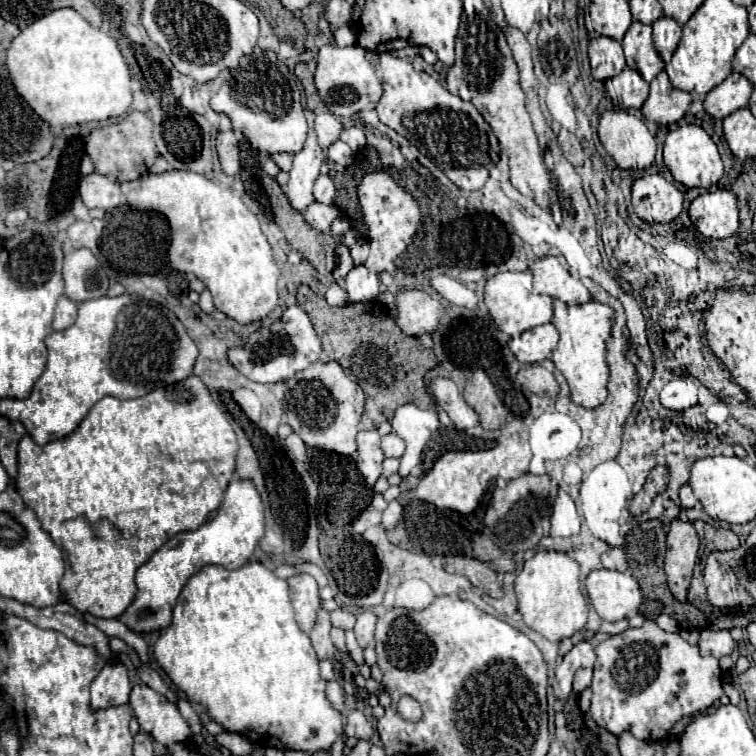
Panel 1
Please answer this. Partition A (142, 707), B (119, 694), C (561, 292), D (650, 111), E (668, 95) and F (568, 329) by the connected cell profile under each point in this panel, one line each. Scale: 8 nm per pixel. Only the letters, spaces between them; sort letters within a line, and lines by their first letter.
A
B
C
D E
F

